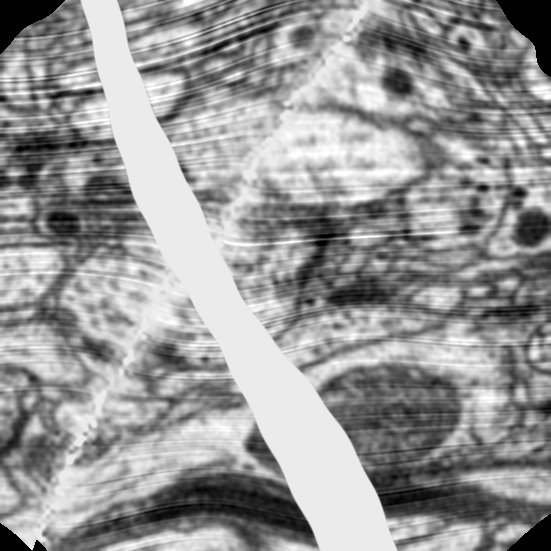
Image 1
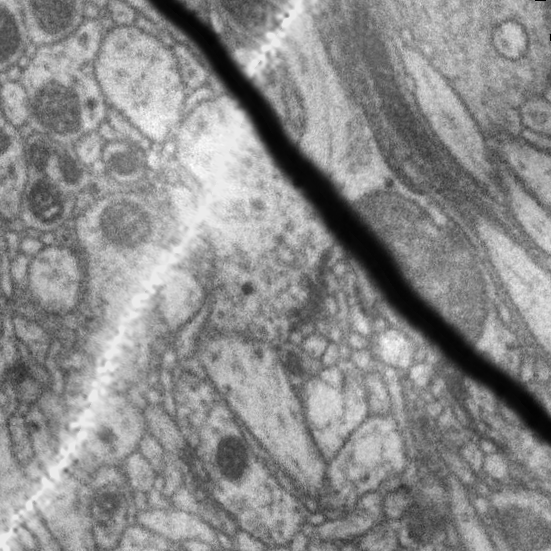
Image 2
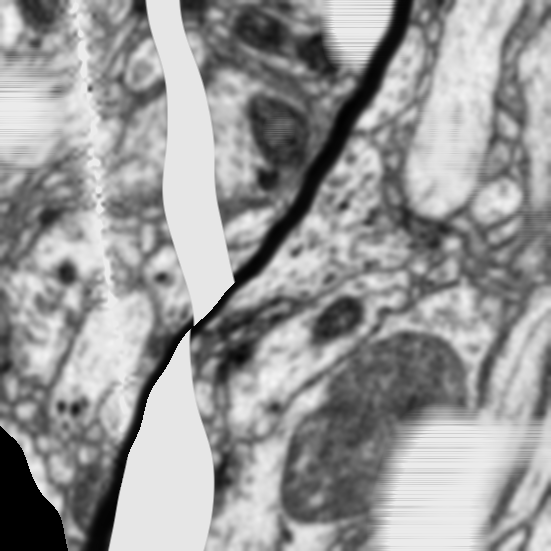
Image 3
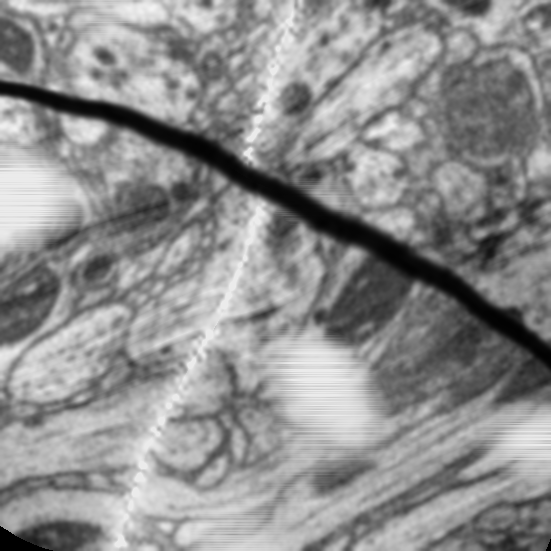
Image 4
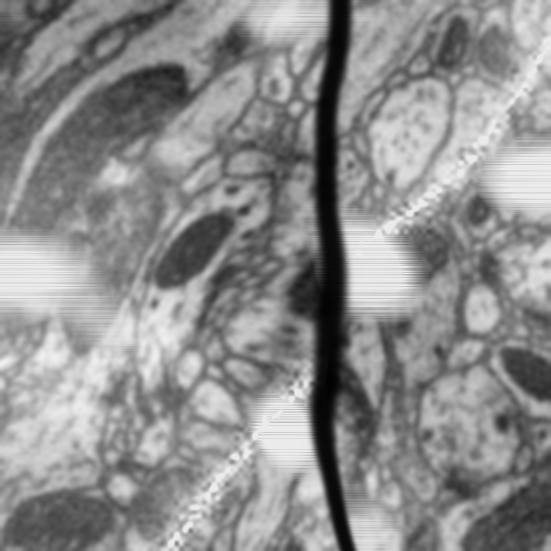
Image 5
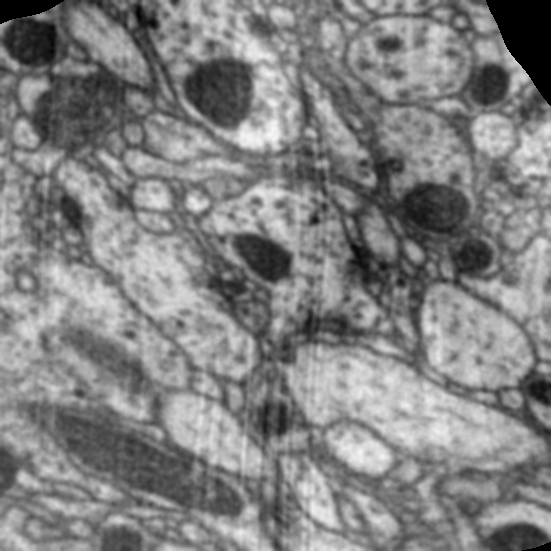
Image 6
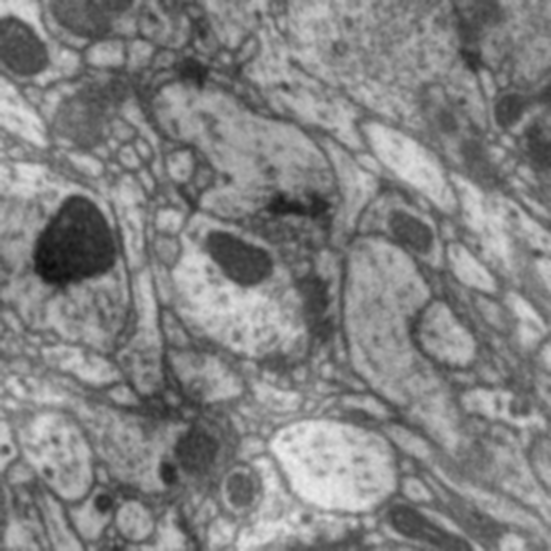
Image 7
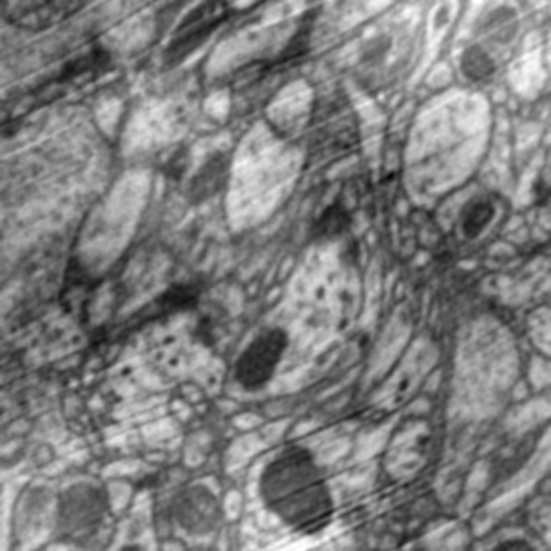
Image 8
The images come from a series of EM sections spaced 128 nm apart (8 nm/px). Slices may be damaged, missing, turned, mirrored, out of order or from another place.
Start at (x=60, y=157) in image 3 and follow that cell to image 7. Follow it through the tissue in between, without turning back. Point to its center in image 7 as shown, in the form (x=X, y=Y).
(x=54, y=446)

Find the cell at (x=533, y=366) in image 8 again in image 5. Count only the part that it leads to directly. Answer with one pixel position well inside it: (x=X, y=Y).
(x=542, y=382)

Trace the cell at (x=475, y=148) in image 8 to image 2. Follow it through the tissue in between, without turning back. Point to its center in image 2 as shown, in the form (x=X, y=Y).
(x=137, y=77)

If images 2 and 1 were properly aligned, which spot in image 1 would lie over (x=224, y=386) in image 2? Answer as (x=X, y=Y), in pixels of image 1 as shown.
(x=340, y=121)

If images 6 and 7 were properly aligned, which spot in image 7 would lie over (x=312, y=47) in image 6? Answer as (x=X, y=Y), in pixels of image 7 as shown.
(x=30, y=364)

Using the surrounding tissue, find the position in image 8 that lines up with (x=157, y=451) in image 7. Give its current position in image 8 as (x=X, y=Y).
(x=470, y=329)

